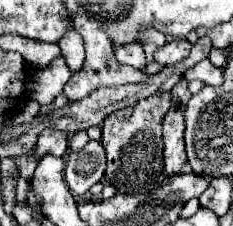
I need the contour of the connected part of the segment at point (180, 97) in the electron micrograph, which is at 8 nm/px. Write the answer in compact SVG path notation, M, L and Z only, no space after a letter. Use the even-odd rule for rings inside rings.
M181 80L173 90L171 90L173 102L169 112L163 118L163 174L165 176L175 176L183 172L183 166L187 162L185 154L185 144L183 144L183 104L191 98L191 92L187 88L187 82Z

